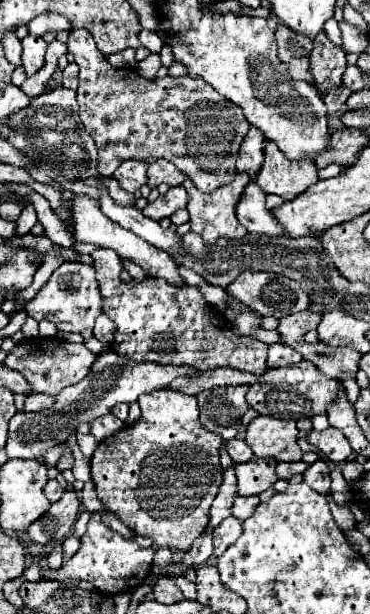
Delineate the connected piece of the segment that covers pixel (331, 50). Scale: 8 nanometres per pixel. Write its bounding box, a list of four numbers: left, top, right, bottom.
[311,33,347,91]

